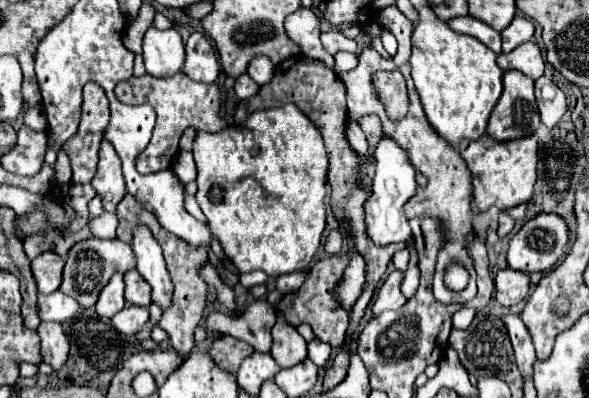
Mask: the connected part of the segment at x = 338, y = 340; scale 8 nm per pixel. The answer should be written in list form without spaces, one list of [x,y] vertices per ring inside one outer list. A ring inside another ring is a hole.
[[[341,251],[337,255],[327,255],[323,259],[319,259],[311,271],[307,281],[303,283],[303,287],[299,291],[287,293],[281,297],[277,309],[279,313],[285,317],[285,321],[293,327],[297,327],[299,323],[309,323],[315,331],[315,335],[329,343],[331,347],[341,347],[345,343],[345,331],[349,327],[349,317],[345,313],[345,309],[341,307],[341,303],[333,297],[333,293],[337,291],[339,283],[343,281],[343,271],[347,269],[347,251]]]

